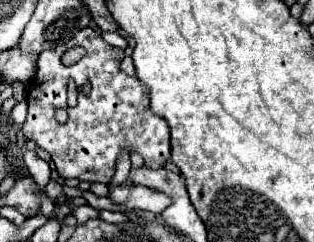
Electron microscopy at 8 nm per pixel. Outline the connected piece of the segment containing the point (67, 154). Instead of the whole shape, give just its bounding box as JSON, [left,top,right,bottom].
[23,27,171,185]

